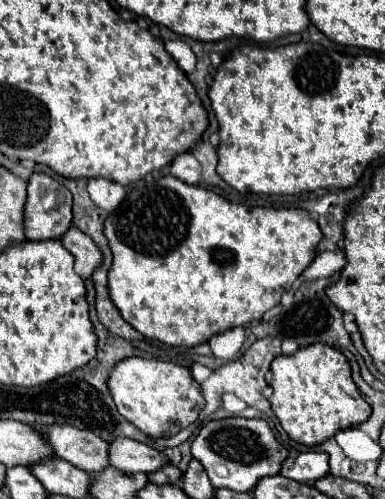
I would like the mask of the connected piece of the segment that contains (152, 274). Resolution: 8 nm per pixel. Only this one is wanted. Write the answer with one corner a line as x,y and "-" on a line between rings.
163,175
159,179
143,179
139,183
133,183
127,187
125,201
117,207
115,213
111,213
105,221
105,237
109,239
109,247
113,251
113,265
109,269
109,295
115,303
115,307
121,311
123,319
143,333
149,339
157,339
167,345
175,347
197,347
205,341
209,341
213,335
223,333
233,327
247,327
251,321
259,321
265,311
277,307
281,303
281,297
285,291
289,291
295,283
295,279
311,265
311,261
317,255
317,243
323,239
323,233
315,219
305,209
265,209
265,207
247,207
229,203
221,195
199,187
199,185
187,185
177,177

